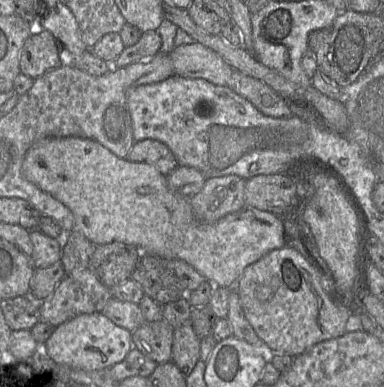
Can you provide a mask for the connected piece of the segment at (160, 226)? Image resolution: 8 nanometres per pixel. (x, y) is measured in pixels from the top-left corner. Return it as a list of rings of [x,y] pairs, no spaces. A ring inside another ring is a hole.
[[[71,136],[48,137],[41,139],[34,143],[26,152],[21,171],[26,180],[35,184],[41,190],[49,193],[70,209],[74,216],[74,229],[81,232],[94,246],[116,241],[135,246],[142,252],[148,252],[167,260],[179,259],[185,261],[198,271],[206,281],[214,284],[215,287],[223,287],[227,289],[234,288],[247,266],[257,262],[269,252],[281,249],[285,246],[284,225],[280,216],[245,205],[239,211],[231,213],[213,224],[203,224],[195,218],[189,199],[172,192],[168,187],[166,176],[161,174],[154,166],[143,162],[132,162],[127,158],[119,158],[93,139]]]

